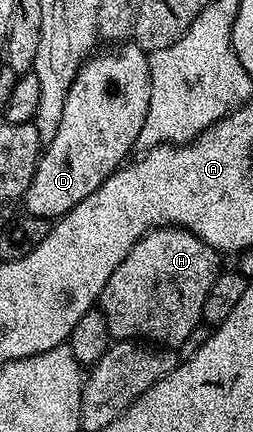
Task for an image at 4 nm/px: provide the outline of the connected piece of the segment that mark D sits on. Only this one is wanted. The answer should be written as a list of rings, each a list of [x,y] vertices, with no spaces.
[[[132,41],[118,46],[114,51],[117,51],[114,55],[94,54],[86,58],[77,71],[75,81],[67,93],[67,101],[63,101],[59,129],[55,129],[52,141],[44,144],[29,188],[25,190],[23,207],[28,214],[50,221],[60,219],[75,209],[83,197],[91,197],[91,193],[95,193],[95,189],[99,189],[99,185],[103,185],[103,181],[107,181],[107,177],[111,177],[130,158],[129,150],[137,147],[139,129],[143,129],[143,121],[147,121],[147,105],[151,105],[149,55]]]

